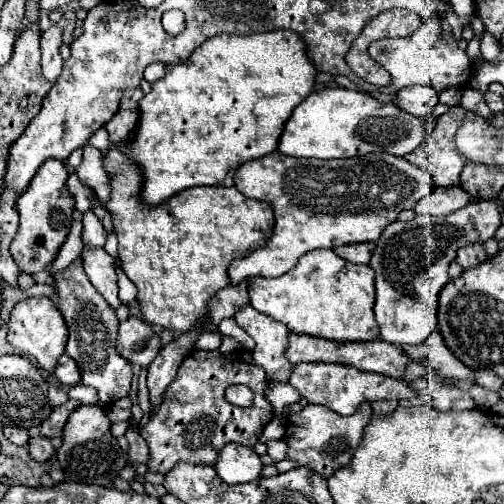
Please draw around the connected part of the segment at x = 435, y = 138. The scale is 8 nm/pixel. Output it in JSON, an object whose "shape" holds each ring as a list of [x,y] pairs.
{"shape":[[[451,108],[443,116],[437,118],[437,126],[431,136],[421,144],[421,148],[405,154],[405,158],[429,172],[435,186],[455,186],[459,182],[459,174],[465,166],[465,160],[457,154],[453,146],[453,136],[463,122],[465,108]]]}

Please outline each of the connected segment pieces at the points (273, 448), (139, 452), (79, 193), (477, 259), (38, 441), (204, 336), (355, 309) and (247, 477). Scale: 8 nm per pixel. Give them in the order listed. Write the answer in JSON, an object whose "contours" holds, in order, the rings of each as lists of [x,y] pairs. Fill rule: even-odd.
{"contours":[[[[273,440],[273,442],[267,444],[267,454],[269,454],[275,462],[285,460],[285,450],[287,450],[287,446],[285,446],[283,440]]],[[[133,424],[133,426],[129,426],[129,430],[127,430],[127,440],[129,440],[129,460],[133,460],[133,462],[147,462],[147,442],[145,442],[145,438],[139,434],[139,430],[137,430],[137,426]]],[[[71,172],[69,182],[67,182],[67,188],[69,188],[69,192],[75,196],[75,200],[77,200],[77,210],[81,210],[81,212],[91,210],[93,202],[99,202],[91,188],[81,186],[81,182],[79,182],[79,178],[77,178],[77,174],[75,174],[75,172]]],[[[473,244],[473,246],[465,246],[457,252],[457,262],[469,270],[469,268],[475,268],[477,264],[483,264],[487,260],[487,254],[485,254],[485,248],[483,244]]],[[[37,436],[37,438],[29,440],[29,454],[35,462],[47,462],[55,454],[55,448],[49,438]]],[[[205,332],[199,335],[192,350],[215,350],[221,344],[221,335],[218,332]]],[[[311,250],[307,252],[289,272],[285,272],[283,276],[277,276],[277,278],[263,278],[263,276],[253,276],[253,278],[247,278],[247,284],[249,284],[249,302],[255,310],[271,316],[273,320],[279,320],[283,322],[291,332],[297,330],[297,334],[317,334],[319,338],[329,338],[329,340],[335,340],[335,342],[367,342],[367,340],[375,340],[379,338],[379,330],[377,330],[377,322],[375,322],[375,314],[373,314],[373,304],[375,304],[375,272],[371,266],[365,266],[365,264],[353,264],[353,262],[347,262],[343,258],[339,258],[333,250]]],[[[225,444],[221,448],[217,462],[213,464],[217,476],[227,484],[251,482],[261,476],[261,460],[253,448],[241,444]]]]}

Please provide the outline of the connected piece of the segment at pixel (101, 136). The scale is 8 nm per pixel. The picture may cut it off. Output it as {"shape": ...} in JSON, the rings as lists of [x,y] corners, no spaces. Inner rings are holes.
{"shape":[[[101,128],[101,130],[97,130],[89,140],[87,140],[87,144],[89,146],[95,146],[97,150],[107,150],[107,146],[109,146],[109,136],[107,136],[107,130],[105,128]]]}

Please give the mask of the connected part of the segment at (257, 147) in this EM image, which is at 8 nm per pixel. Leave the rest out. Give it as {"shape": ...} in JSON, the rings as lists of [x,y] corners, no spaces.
{"shape":[[[273,30],[273,32],[261,32],[261,34],[251,34],[251,36],[237,36],[237,34],[217,34],[209,40],[205,40],[187,62],[177,64],[177,66],[167,66],[165,68],[165,76],[157,82],[151,84],[151,92],[145,94],[139,102],[141,106],[141,116],[139,116],[139,128],[137,134],[133,138],[133,142],[123,144],[123,150],[127,152],[129,158],[133,158],[137,164],[141,164],[143,168],[143,202],[147,204],[161,204],[165,200],[169,200],[173,194],[191,188],[191,186],[233,186],[233,176],[237,172],[237,168],[243,162],[255,160],[255,158],[263,158],[267,154],[271,154],[273,150],[277,150],[277,142],[279,136],[283,132],[285,122],[289,120],[291,112],[301,104],[301,100],[313,92],[315,86],[315,76],[317,76],[317,68],[313,66],[309,54],[307,54],[307,46],[305,42],[293,32],[293,30]]]}

